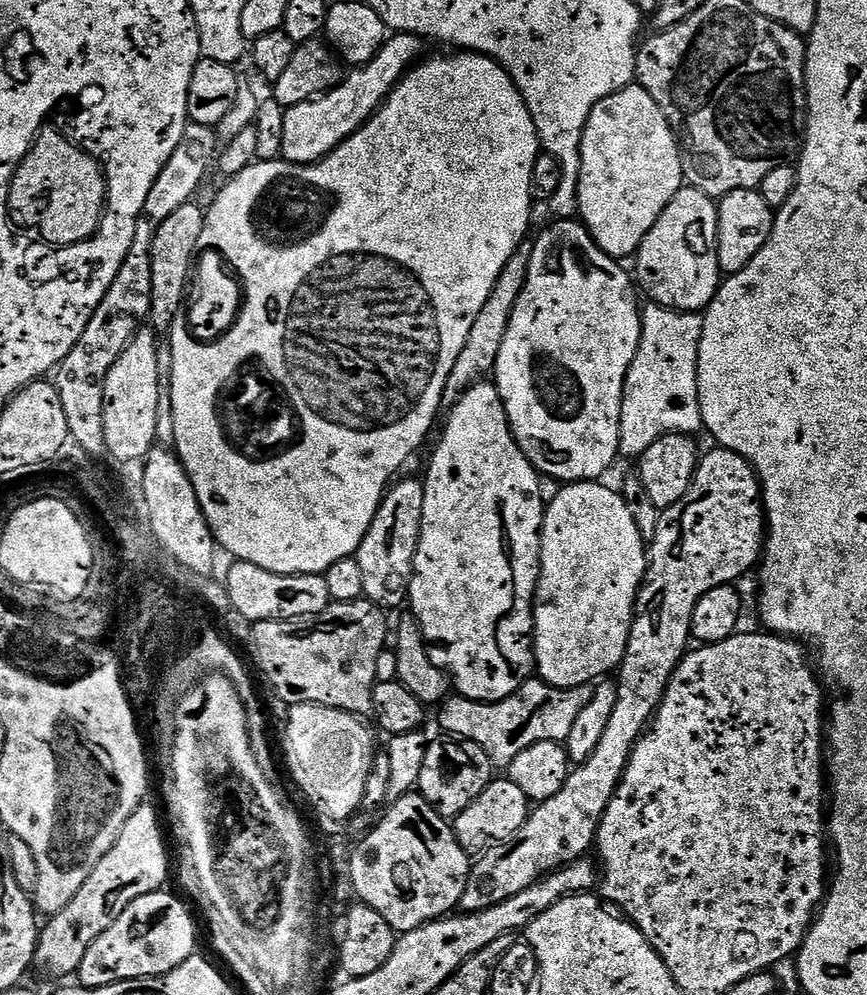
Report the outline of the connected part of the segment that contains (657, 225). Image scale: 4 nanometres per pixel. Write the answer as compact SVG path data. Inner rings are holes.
M685 186L680 189L678 194L674 194L670 206L666 206L666 210L662 210L662 214L658 218L658 222L654 222L650 234L646 234L646 238L642 238L640 248L634 257L634 263L636 263L634 276L639 287L643 291L644 288L648 291L647 299L651 303L661 304L663 308L675 308L677 312L700 312L707 309L708 304L715 298L722 283L718 250L716 249L717 207L717 201L713 197L697 188Z

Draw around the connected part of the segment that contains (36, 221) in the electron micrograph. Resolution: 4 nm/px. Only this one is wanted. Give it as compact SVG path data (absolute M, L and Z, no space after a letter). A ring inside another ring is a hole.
M51 126L41 128L32 148L16 167L15 178L8 191L8 205L13 217L21 225L24 223L28 228L37 228L49 246L82 243L95 236L100 219L104 217L108 198L108 182L100 161L91 152L85 152L79 143L69 140L62 133L55 132Z

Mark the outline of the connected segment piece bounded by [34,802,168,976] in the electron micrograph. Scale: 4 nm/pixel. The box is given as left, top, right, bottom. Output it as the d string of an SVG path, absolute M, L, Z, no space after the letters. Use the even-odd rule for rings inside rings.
M145 802L138 806L138 810L134 810L134 814L130 814L122 834L118 834L118 842L114 842L106 858L102 858L102 862L94 866L94 874L90 874L90 878L82 882L82 890L74 894L71 902L57 916L47 921L48 925L40 928L40 939L36 941L35 967L57 972L60 976L68 976L71 972L72 975L79 973L82 958L86 958L86 950L90 950L90 942L94 942L94 938L98 938L102 930L110 930L118 914L122 914L122 910L126 910L126 906L130 906L134 898L142 898L142 894L161 891L167 885L164 884L167 880L168 848L164 845L164 828L160 825L160 816L156 813L155 806L151 802Z

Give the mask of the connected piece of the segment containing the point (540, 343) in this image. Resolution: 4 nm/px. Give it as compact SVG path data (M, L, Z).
M579 219L552 222L552 225L532 244L532 257L530 258L526 286L514 306L514 314L510 316L510 326L506 330L506 338L502 340L502 350L498 350L494 383L498 394L504 399L506 414L512 424L512 436L537 472L545 477L553 476L554 479L560 480L559 482L599 481L603 477L600 475L620 456L620 419L622 418L624 379L634 362L634 354L640 345L640 318L642 315L641 301L636 301L637 285L634 283L629 269L627 272L620 264L623 263L619 259L607 256L596 245L596 241L593 240L588 229Z

